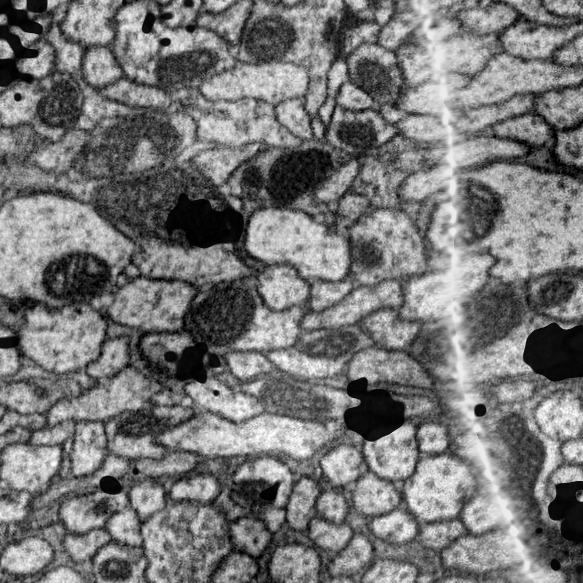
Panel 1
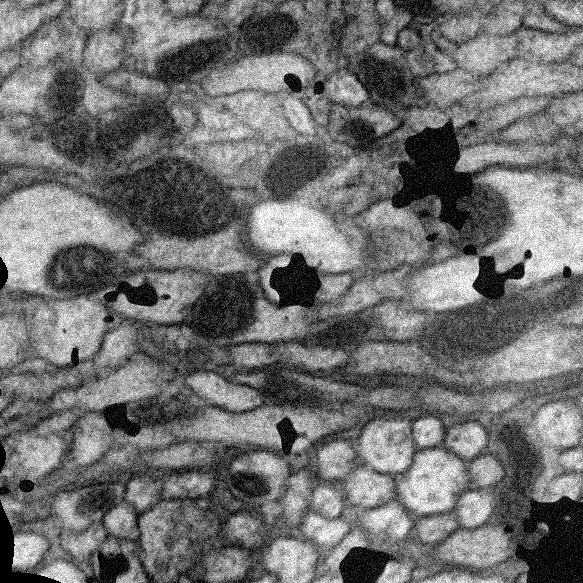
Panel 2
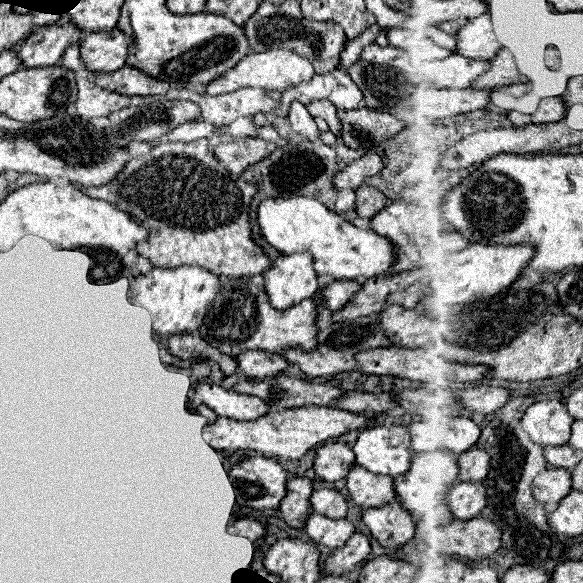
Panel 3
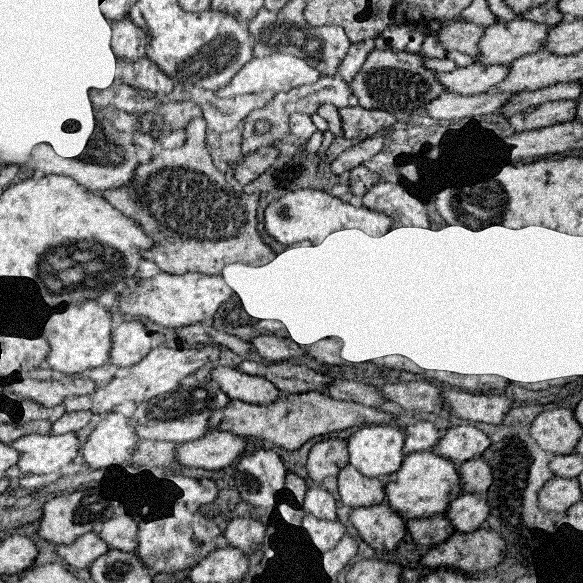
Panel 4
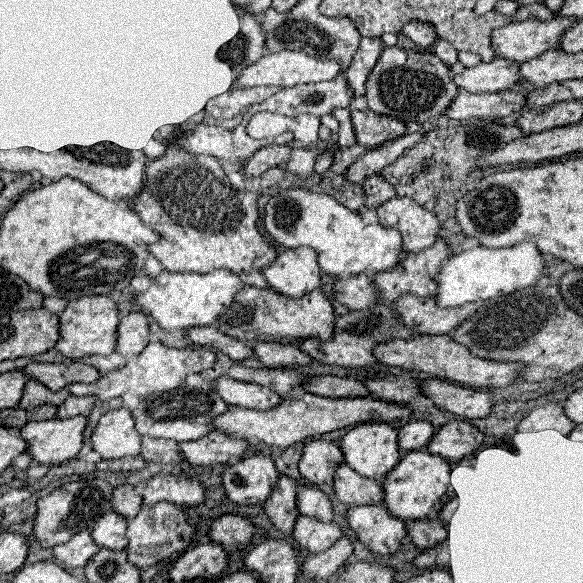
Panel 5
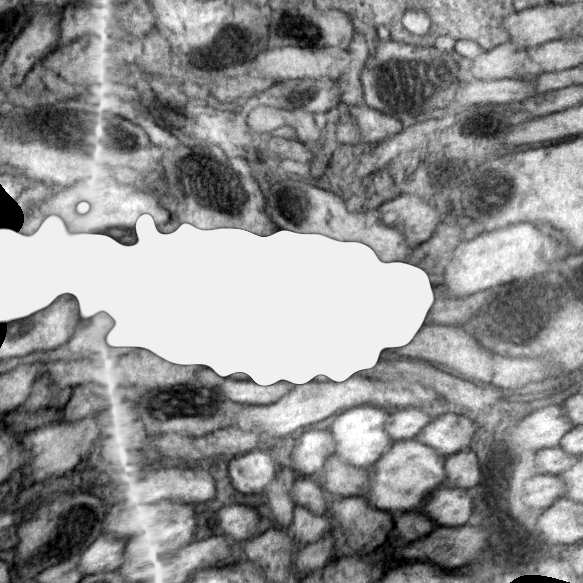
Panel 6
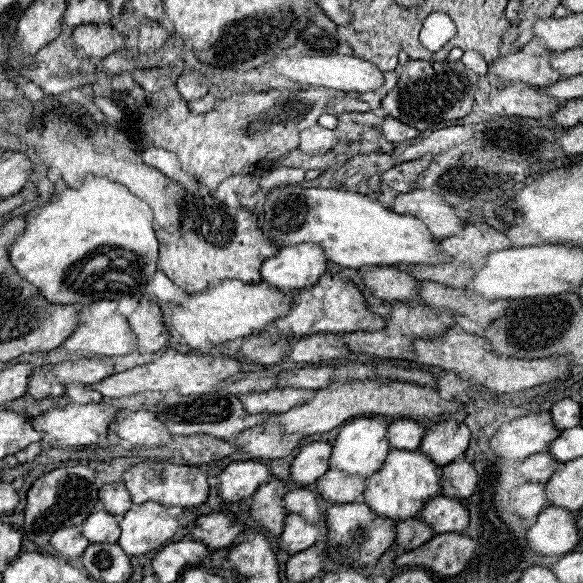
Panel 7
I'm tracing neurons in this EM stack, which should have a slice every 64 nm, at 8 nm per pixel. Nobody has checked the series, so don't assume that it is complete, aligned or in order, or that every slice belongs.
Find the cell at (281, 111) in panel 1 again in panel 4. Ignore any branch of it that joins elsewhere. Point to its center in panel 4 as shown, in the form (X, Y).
(301, 126)

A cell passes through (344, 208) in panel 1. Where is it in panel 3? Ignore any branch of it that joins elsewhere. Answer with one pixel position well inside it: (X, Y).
(370, 201)

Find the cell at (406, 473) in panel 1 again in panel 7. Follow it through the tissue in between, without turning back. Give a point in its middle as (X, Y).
(360, 448)

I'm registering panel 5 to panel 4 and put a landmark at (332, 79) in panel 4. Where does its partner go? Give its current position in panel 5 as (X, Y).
(340, 76)

